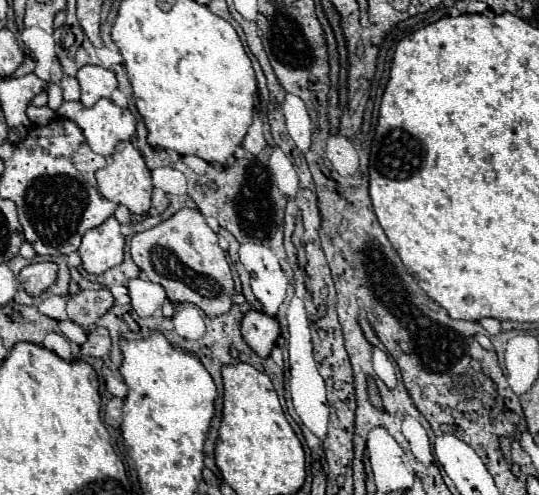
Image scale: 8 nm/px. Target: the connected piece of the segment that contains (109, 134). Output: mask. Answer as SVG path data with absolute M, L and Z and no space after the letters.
M99 99L93 107L83 107L81 101L63 101L57 113L63 119L77 123L87 145L103 157L113 155L115 145L131 139L135 133L135 117L131 111L117 107L109 99Z

